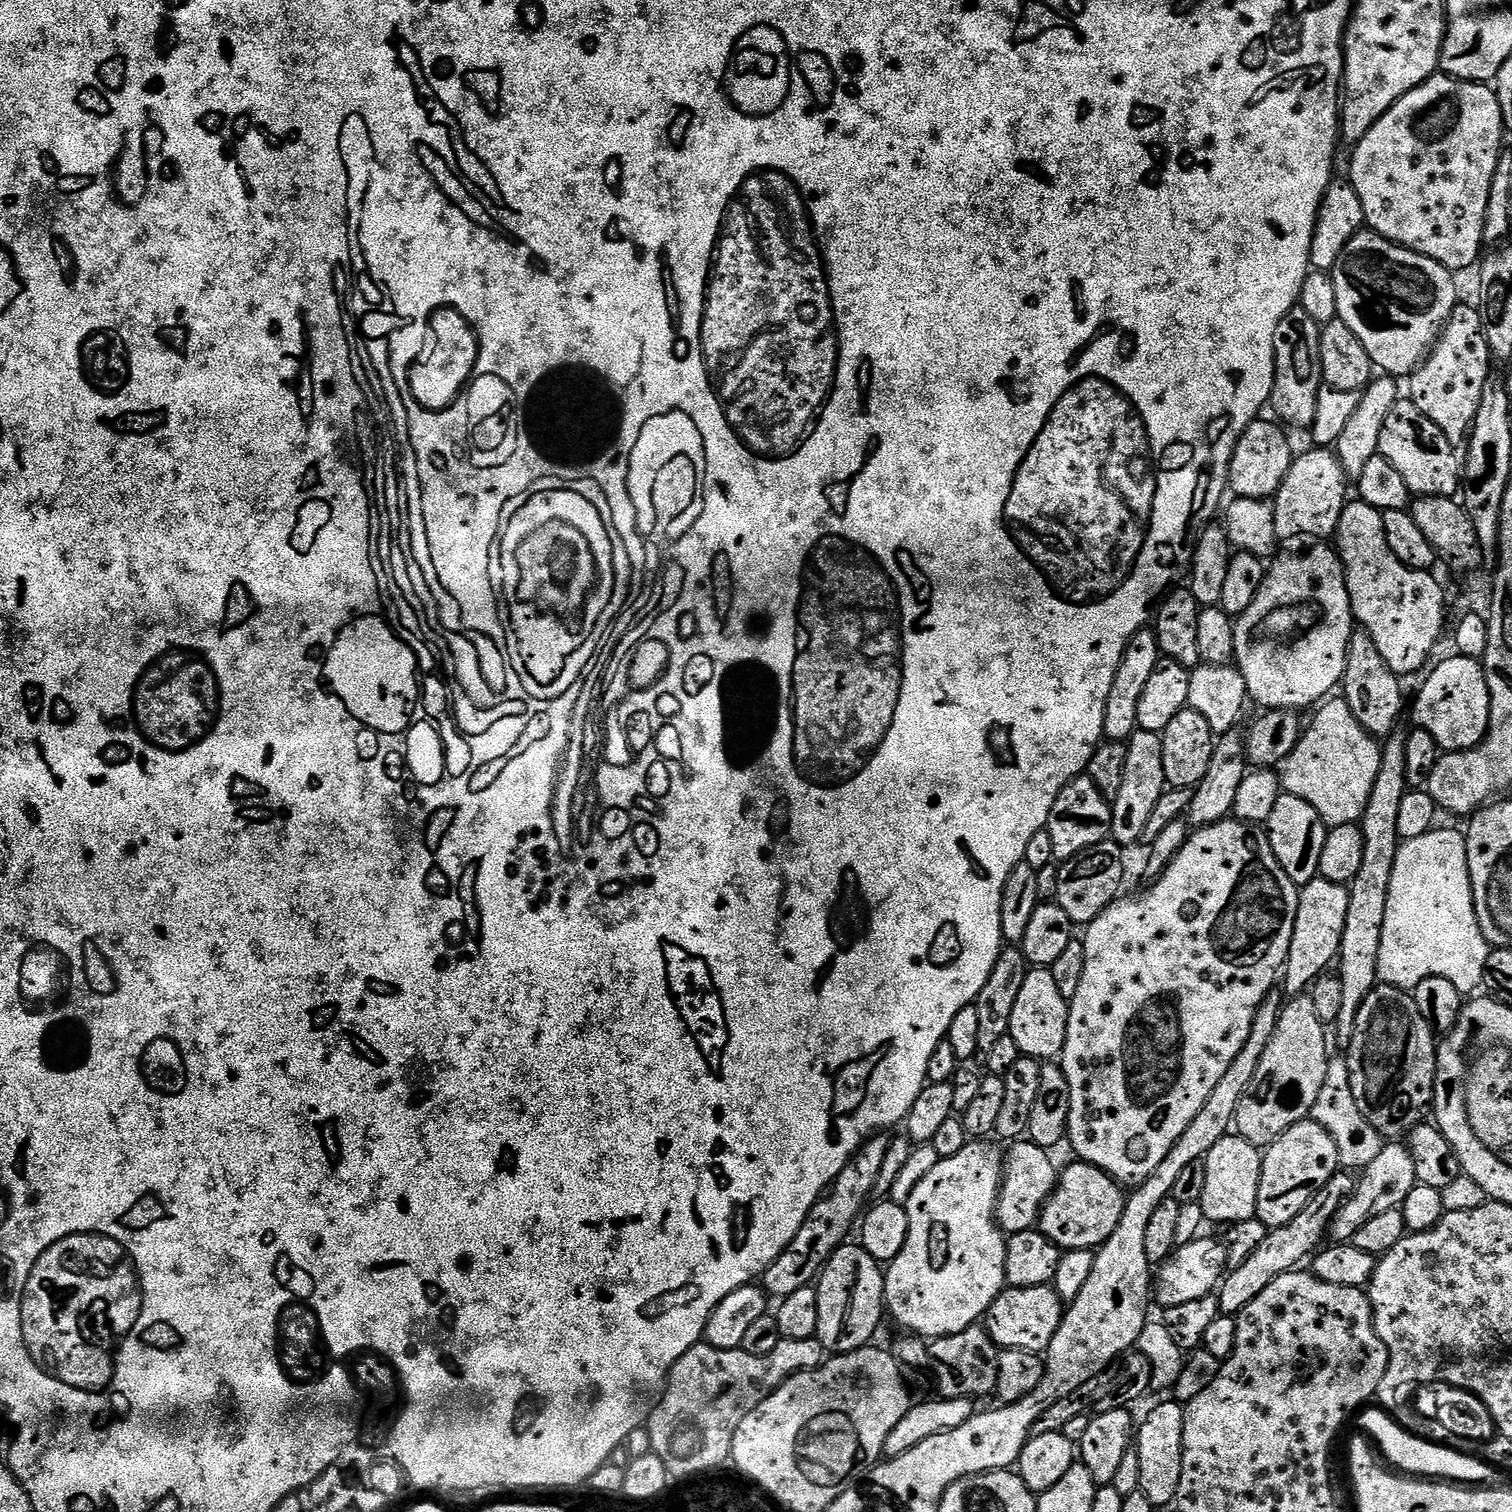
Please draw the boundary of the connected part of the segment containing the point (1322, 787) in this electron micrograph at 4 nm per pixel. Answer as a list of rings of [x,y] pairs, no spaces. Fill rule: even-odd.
[[[1329,699],[1321,703],[1315,712],[1312,725],[1303,729],[1296,748],[1283,762],[1279,773],[1280,783],[1287,795],[1302,798],[1302,802],[1310,802],[1325,824],[1356,824],[1363,821],[1364,811],[1378,778],[1381,745],[1377,737],[1370,735],[1360,725],[1347,700]]]

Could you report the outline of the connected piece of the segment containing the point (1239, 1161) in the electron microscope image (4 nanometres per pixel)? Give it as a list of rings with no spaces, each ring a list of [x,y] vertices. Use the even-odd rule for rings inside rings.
[[[1239,1134],[1223,1136],[1204,1157],[1204,1189],[1200,1195],[1199,1204],[1204,1211],[1205,1221],[1216,1224],[1228,1224],[1235,1226],[1241,1220],[1250,1220],[1256,1214],[1256,1199],[1258,1198],[1258,1186],[1260,1185],[1260,1166],[1262,1163],[1262,1152],[1257,1145],[1245,1140]]]

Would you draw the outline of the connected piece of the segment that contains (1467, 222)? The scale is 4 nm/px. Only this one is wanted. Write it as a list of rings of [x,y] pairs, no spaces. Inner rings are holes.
[[[1447,74],[1431,76],[1425,84],[1419,84],[1414,90],[1410,90],[1398,101],[1391,110],[1372,129],[1360,139],[1359,144],[1352,151],[1352,176],[1350,182],[1362,202],[1364,219],[1367,227],[1393,244],[1399,244],[1401,248],[1409,248],[1411,252],[1417,252],[1419,256],[1430,258],[1438,262],[1443,268],[1457,270],[1456,268],[1468,268],[1475,265],[1481,259],[1480,243],[1486,237],[1486,221],[1488,219],[1488,203],[1490,202],[1490,186],[1494,182],[1496,167],[1502,155],[1500,147],[1504,144],[1506,129],[1502,118],[1502,106],[1498,102],[1495,91],[1487,83],[1474,80],[1458,80]]]

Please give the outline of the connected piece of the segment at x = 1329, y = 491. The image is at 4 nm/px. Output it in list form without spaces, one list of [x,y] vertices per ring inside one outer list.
[[[1312,448],[1309,452],[1304,452],[1295,457],[1290,466],[1290,470],[1286,474],[1286,478],[1282,482],[1282,486],[1274,497],[1276,509],[1272,512],[1270,523],[1276,531],[1277,537],[1281,541],[1292,540],[1295,536],[1316,536],[1312,538],[1328,538],[1335,533],[1340,515],[1346,503],[1344,497],[1344,480],[1346,481],[1346,473],[1344,467],[1340,464],[1340,457],[1335,451],[1324,448]]]

